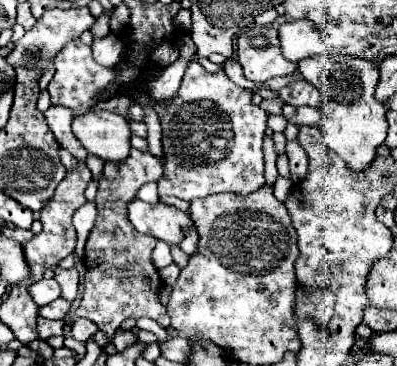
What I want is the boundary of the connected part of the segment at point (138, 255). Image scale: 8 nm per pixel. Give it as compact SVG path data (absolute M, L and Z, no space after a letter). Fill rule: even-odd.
M131 150L129 158L119 162L119 164L105 164L103 168L103 174L101 174L101 186L99 186L99 192L95 196L95 202L97 202L97 220L95 220L95 226L87 238L87 244L85 244L85 290L83 290L83 296L81 296L81 304L77 308L77 316L79 318L89 318L91 322L97 324L97 328L101 332L105 332L107 336L107 342L111 344L111 338L113 334L117 332L117 328L127 320L127 318L151 318L155 320L161 328L169 328L169 316L167 316L167 310L165 306L161 304L159 300L159 290L163 286L163 280L159 276L159 270L155 268L153 264L153 258L151 258L151 252L157 244L157 240L153 236L147 236L147 234L139 234L135 232L135 228L131 228L129 220L127 220L127 204L131 200L137 198L137 190L147 184L147 182L157 182L159 178L163 176L163 164L159 158L151 156L149 150Z

